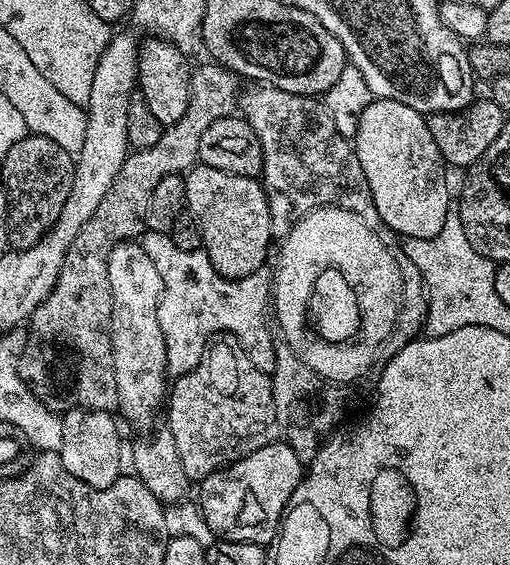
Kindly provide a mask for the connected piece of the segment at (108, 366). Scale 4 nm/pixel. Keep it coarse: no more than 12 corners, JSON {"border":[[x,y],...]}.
{"border":[[194,66],[187,113],[125,156],[27,320],[19,377],[47,410],[118,410],[109,258],[155,185],[238,110]]}

